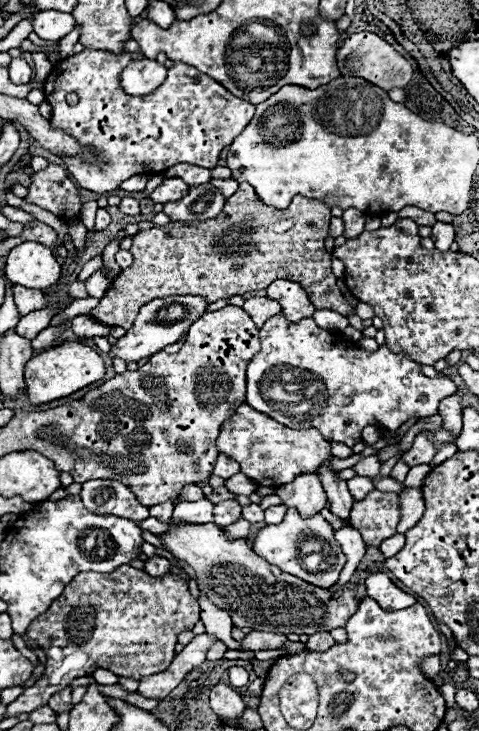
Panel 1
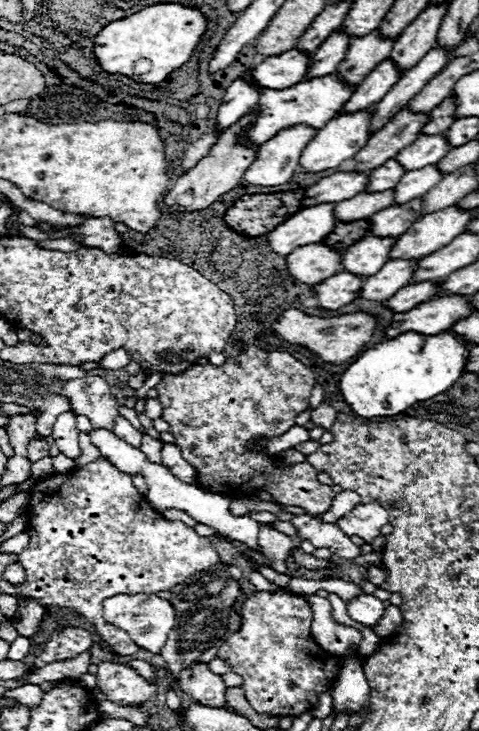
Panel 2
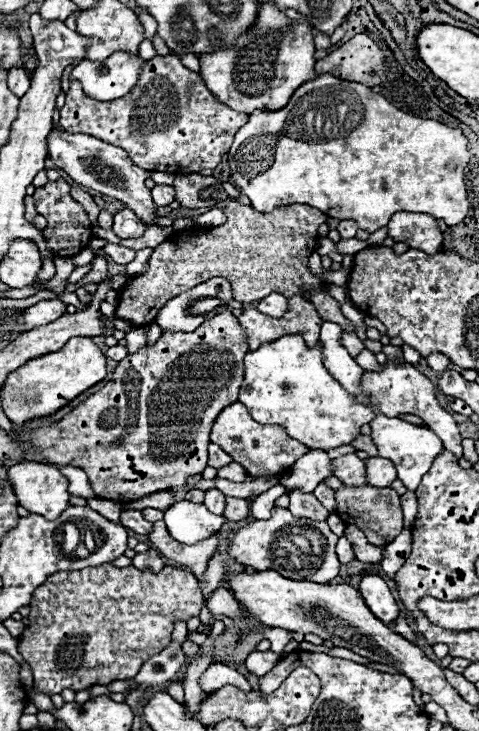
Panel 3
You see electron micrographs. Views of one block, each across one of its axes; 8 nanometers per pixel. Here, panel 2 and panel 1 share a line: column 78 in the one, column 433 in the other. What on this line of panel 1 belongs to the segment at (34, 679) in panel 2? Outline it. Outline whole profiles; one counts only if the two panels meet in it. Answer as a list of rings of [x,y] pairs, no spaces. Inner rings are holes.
[[[430,656],[430,658],[424,658],[422,662],[420,662],[420,670],[432,680],[434,676],[438,676],[440,674],[440,660],[438,660],[438,656]]]

